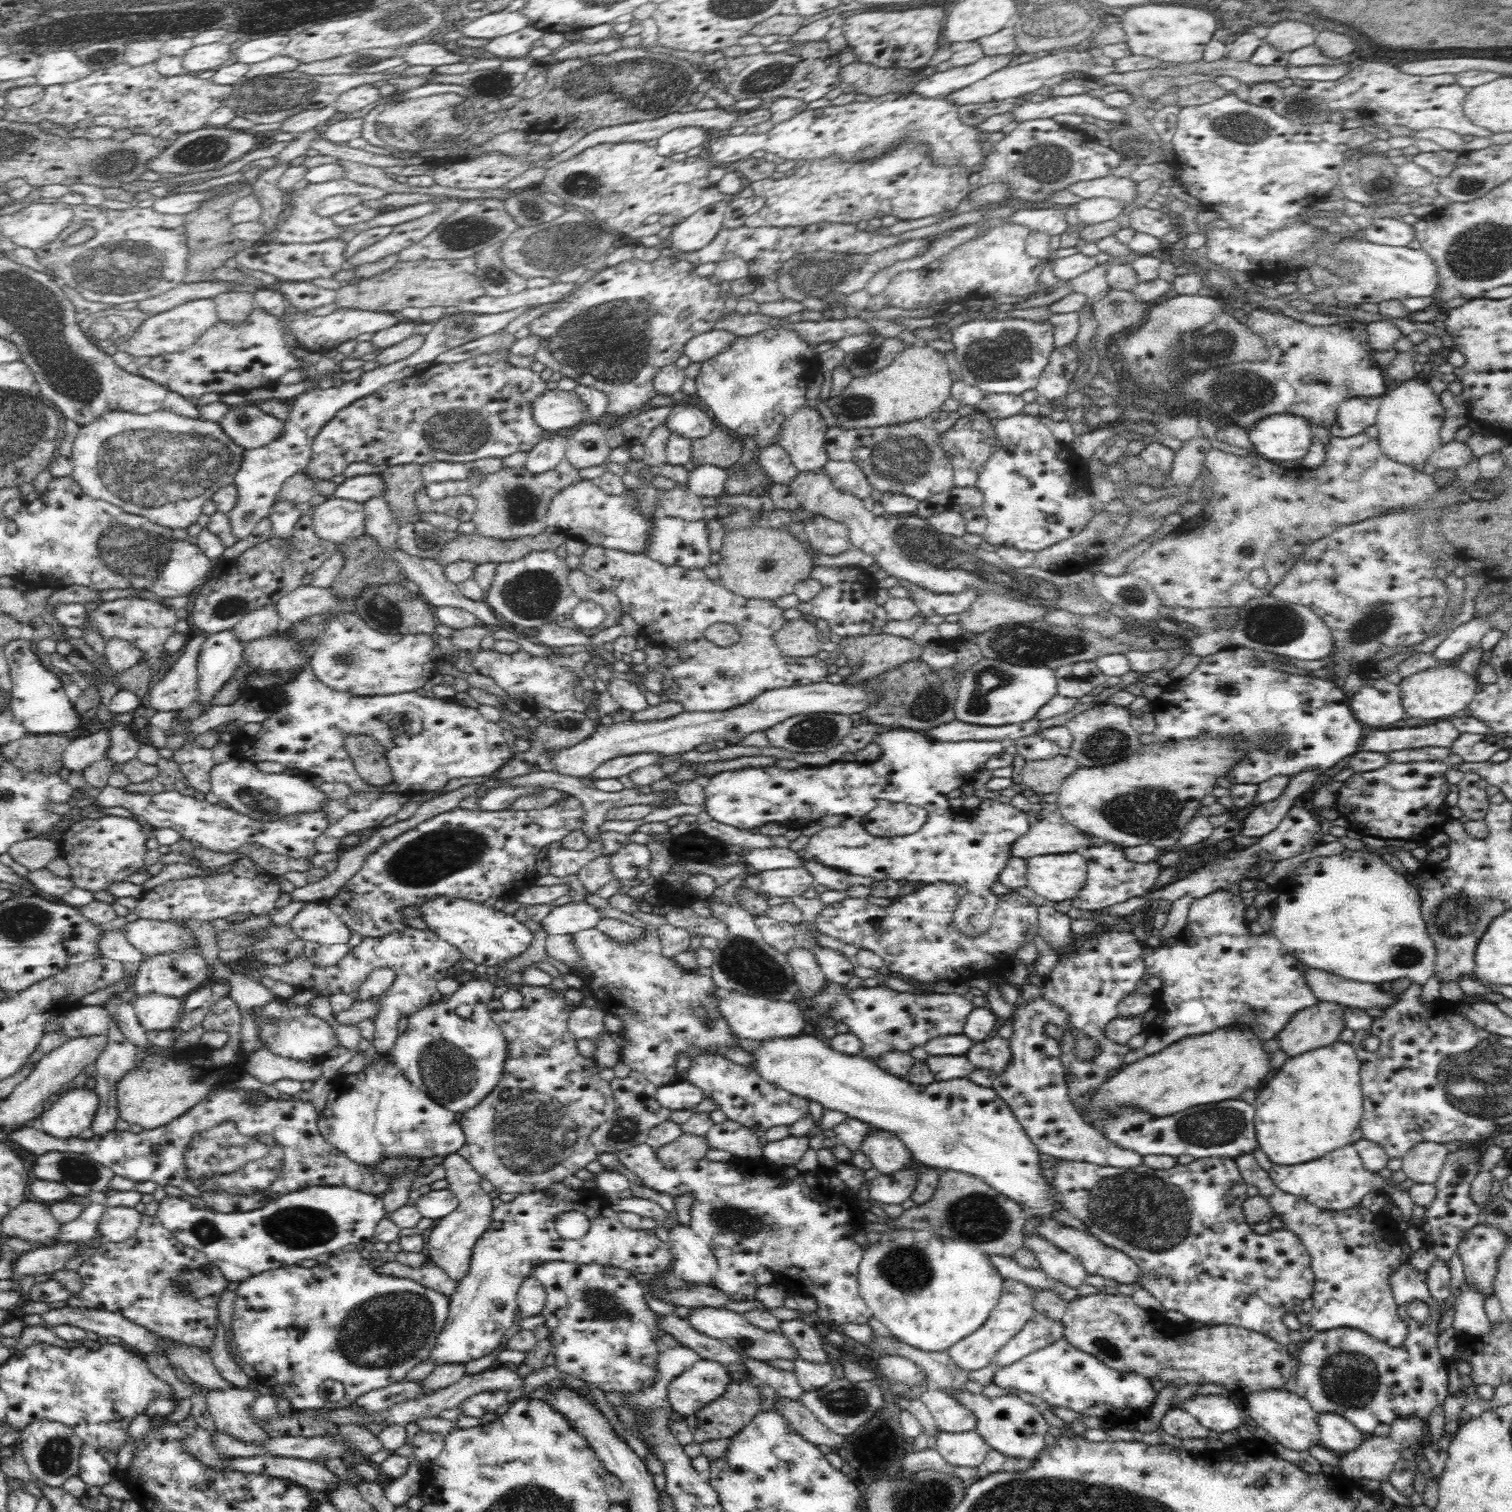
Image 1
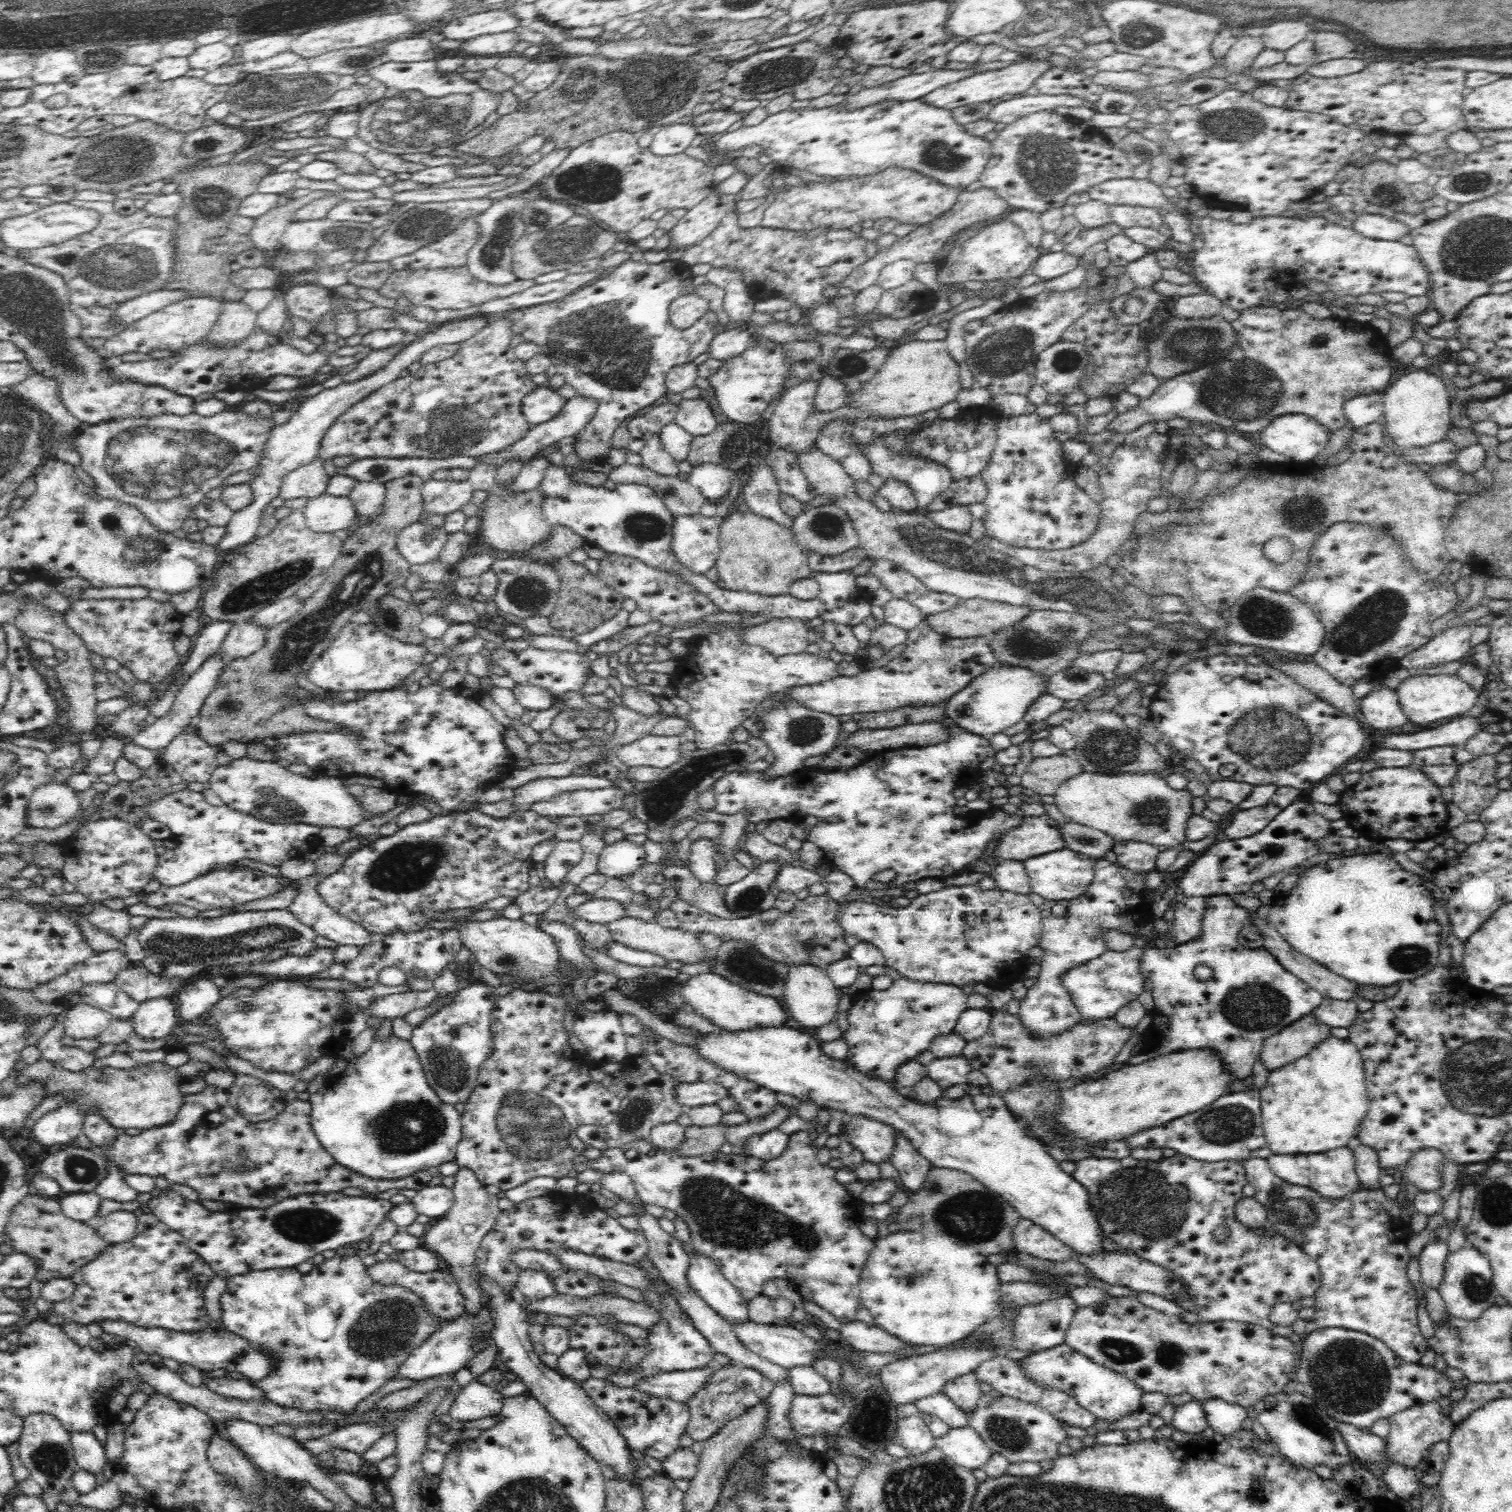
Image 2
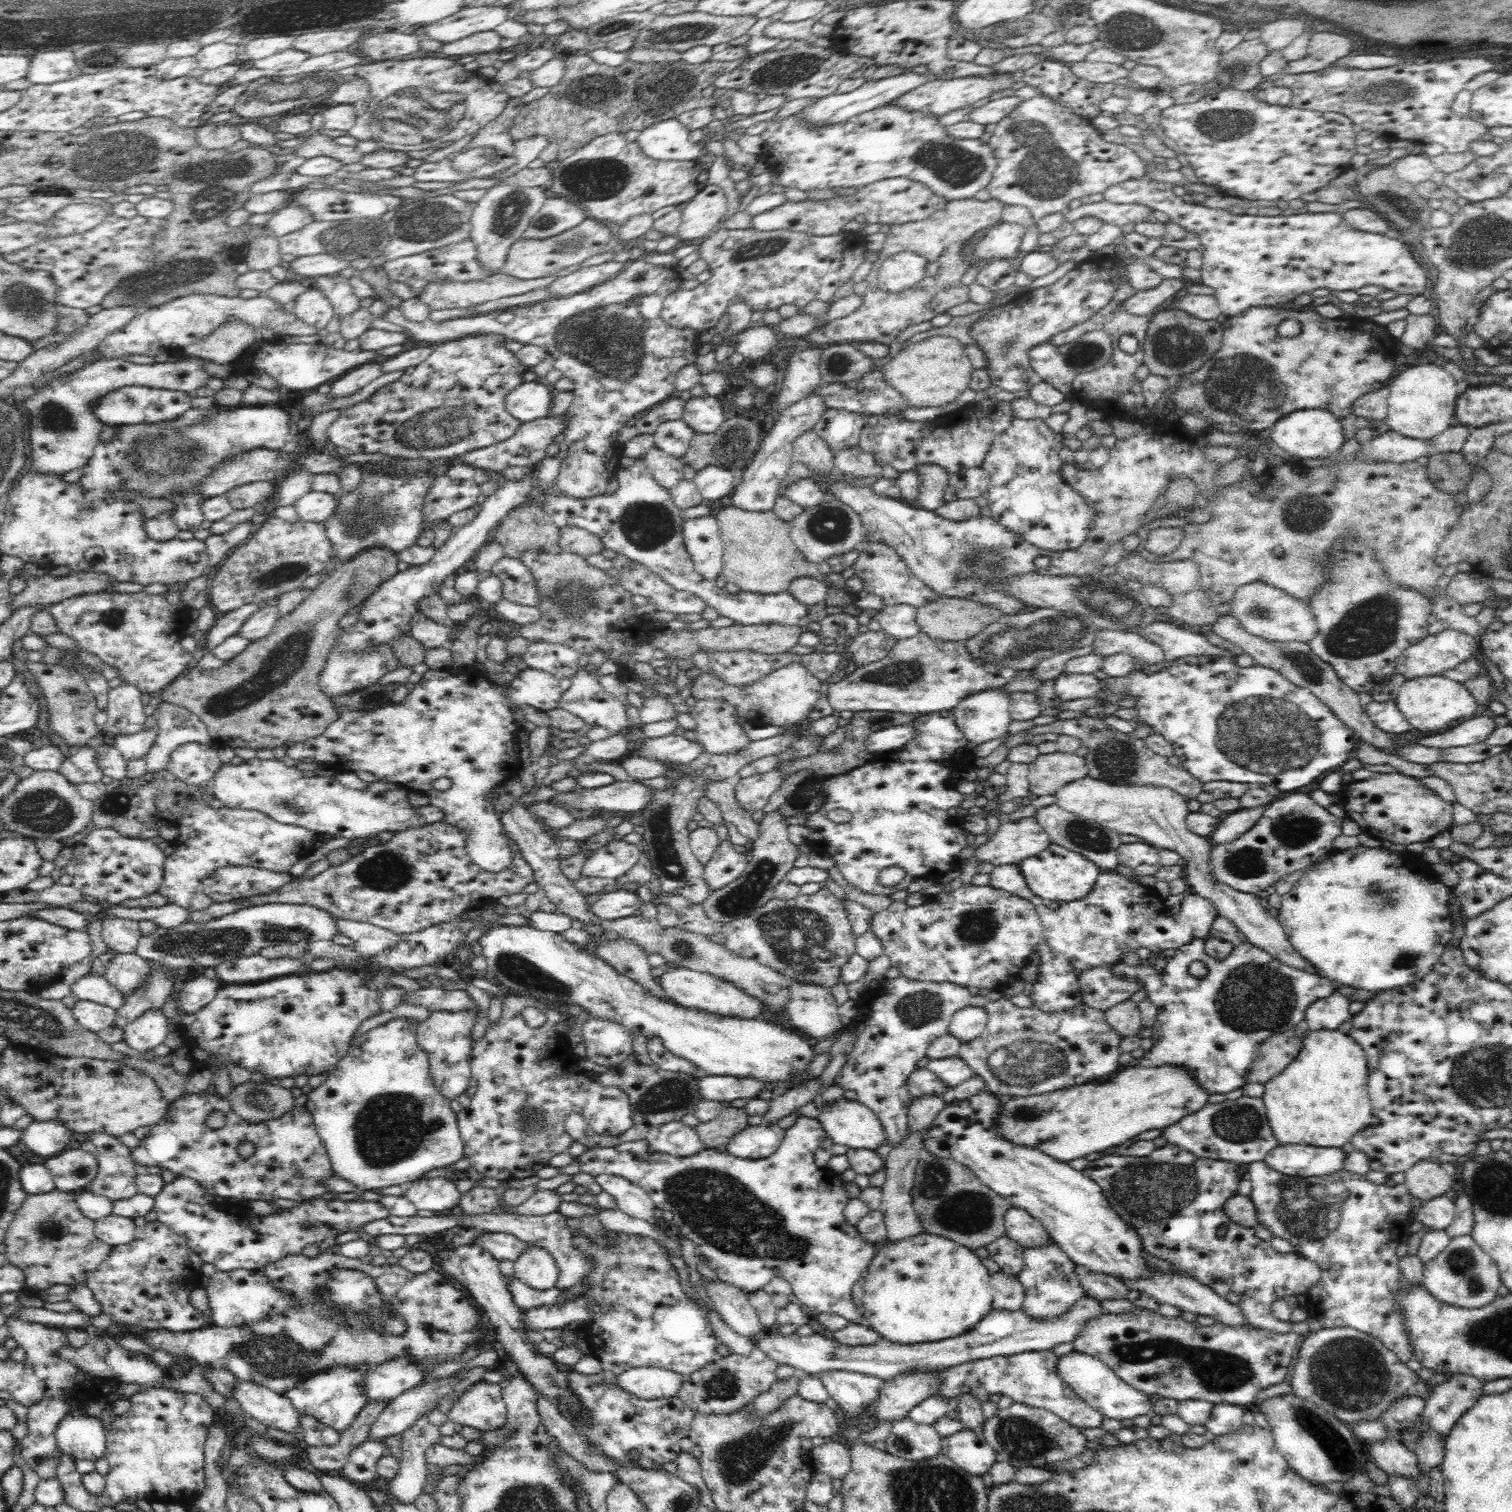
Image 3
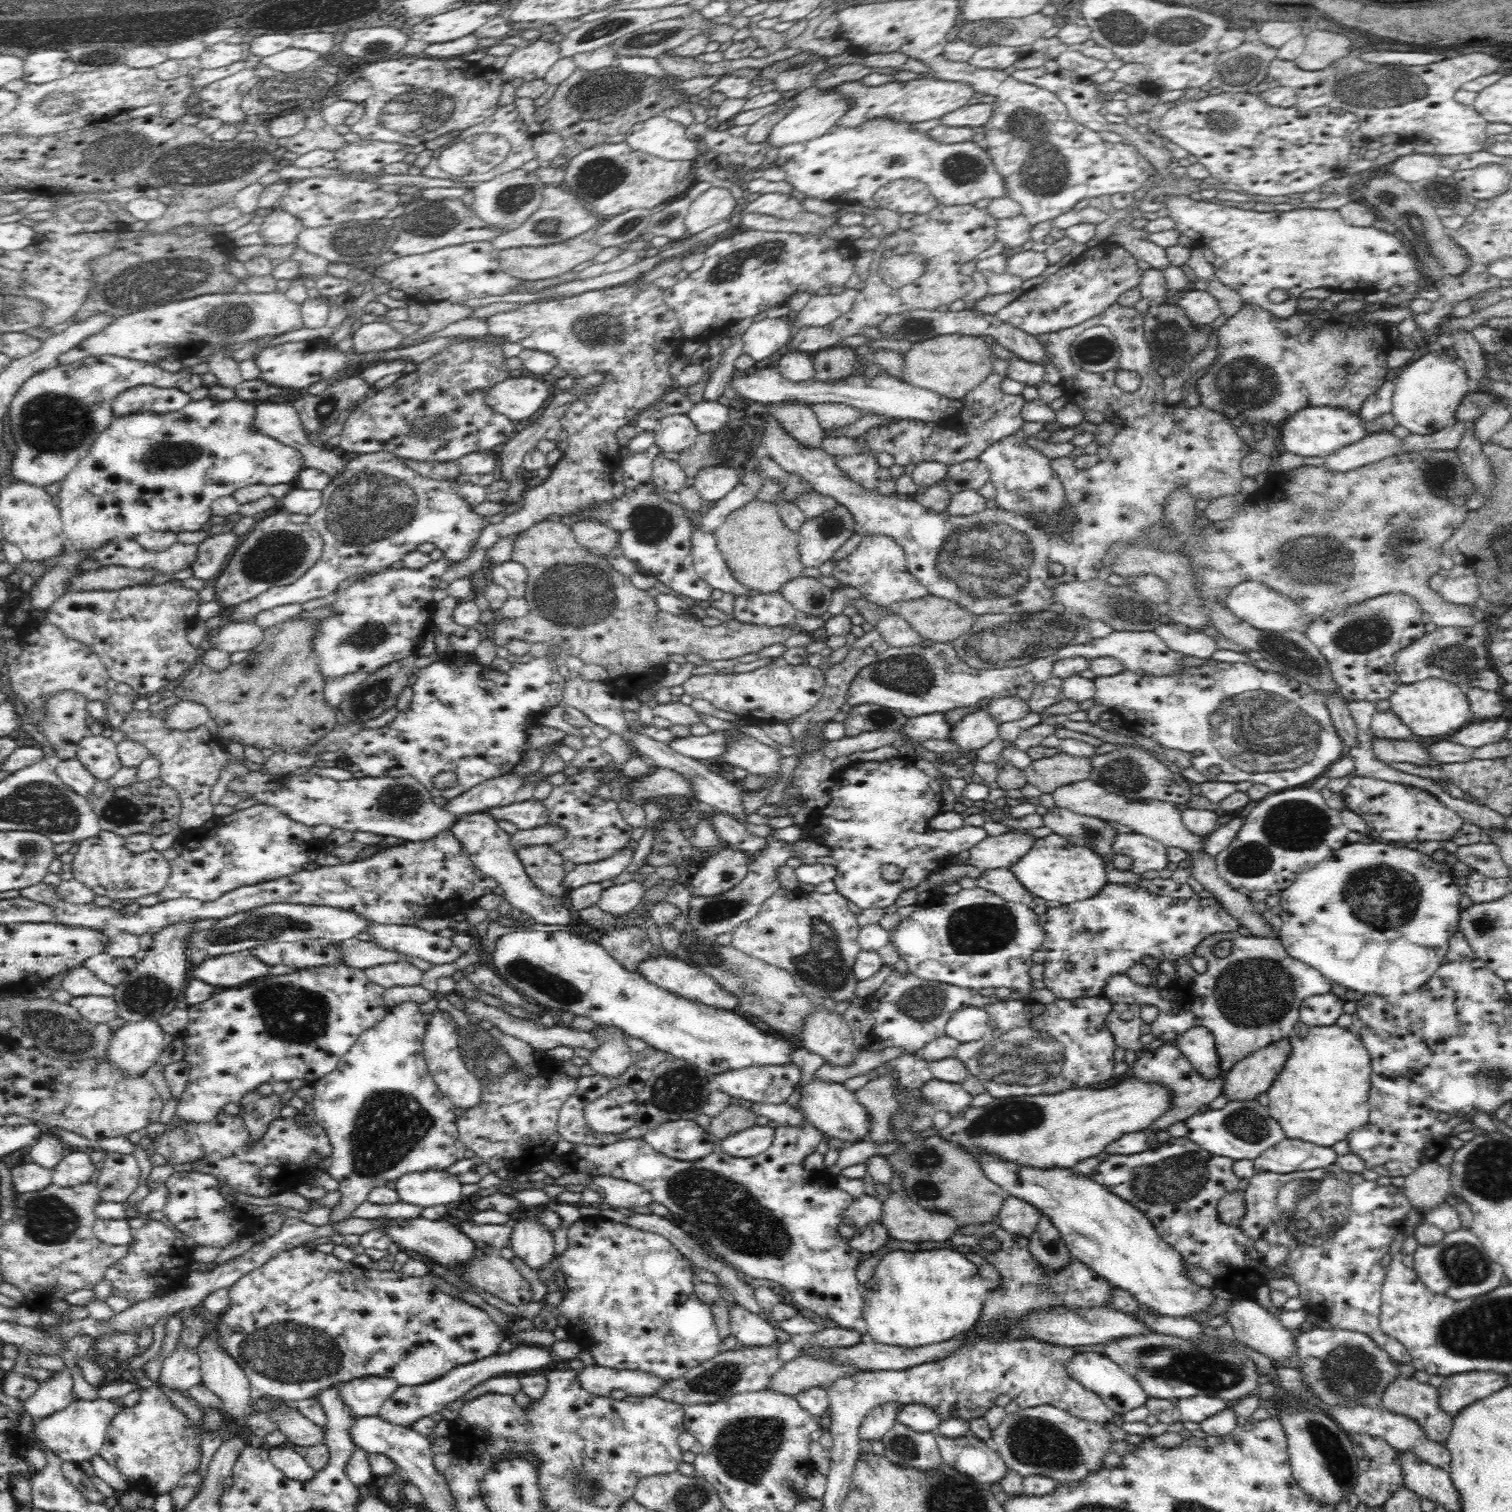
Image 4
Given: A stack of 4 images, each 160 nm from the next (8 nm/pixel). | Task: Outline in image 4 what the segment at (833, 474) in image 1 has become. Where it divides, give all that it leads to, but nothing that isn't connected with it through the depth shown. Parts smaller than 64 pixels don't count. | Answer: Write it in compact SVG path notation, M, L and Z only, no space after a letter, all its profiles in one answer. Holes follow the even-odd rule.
M836 403L815 404L812 409L816 413L816 418L819 420L819 425L824 429L824 432L850 426L866 414L856 408Z

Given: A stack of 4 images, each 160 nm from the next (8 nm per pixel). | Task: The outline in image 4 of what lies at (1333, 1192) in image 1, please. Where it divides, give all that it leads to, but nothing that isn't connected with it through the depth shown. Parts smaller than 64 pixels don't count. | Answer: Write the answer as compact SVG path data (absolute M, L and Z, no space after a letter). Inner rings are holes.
M1285 1138L1255 1158L1254 1168L1256 1172L1265 1170L1276 1174L1311 1171L1334 1164L1337 1156L1332 1148Z

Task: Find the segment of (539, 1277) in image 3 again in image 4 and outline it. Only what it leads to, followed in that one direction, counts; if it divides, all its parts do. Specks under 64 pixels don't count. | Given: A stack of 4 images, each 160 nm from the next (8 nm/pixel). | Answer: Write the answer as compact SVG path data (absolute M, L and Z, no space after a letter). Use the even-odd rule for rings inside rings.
M532 1219L515 1223L510 1242L516 1258L540 1274L554 1260L554 1236Z

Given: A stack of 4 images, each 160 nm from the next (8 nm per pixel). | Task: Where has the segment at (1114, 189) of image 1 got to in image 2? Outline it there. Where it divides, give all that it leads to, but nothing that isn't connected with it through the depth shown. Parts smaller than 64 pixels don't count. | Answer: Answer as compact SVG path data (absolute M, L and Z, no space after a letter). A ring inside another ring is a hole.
M1131 177L1106 180L1091 187L1087 193L1092 200L1101 200L1112 206L1126 204L1156 209L1167 208L1168 212L1175 209L1175 205L1168 203L1161 188L1148 179L1135 180Z

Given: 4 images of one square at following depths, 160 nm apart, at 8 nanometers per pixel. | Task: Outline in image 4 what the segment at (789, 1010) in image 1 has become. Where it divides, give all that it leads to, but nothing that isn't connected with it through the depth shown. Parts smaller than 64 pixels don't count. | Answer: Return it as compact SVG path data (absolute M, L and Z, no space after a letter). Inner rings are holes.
M659 956L658 958L650 957L640 964L639 970L641 970L644 978L648 979L648 982L654 984L657 988L662 988L664 991L686 1000L706 1004L708 1007L733 1013L740 1006L740 999L732 995L732 993L724 991L724 988L720 987L710 975L676 958L663 956Z

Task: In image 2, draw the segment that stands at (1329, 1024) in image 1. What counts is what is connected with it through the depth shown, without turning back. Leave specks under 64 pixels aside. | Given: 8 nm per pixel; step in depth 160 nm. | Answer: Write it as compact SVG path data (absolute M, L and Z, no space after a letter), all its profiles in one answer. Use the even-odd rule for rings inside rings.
M1314 1012L1301 1017L1286 1029L1264 1041L1261 1058L1272 1072L1306 1056L1318 1044L1332 1036L1331 1029L1316 1019Z

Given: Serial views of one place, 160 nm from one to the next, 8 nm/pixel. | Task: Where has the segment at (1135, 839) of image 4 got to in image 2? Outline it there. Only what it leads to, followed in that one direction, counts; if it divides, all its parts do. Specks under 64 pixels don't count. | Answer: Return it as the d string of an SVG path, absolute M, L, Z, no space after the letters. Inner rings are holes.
M1128 841L1115 842L1113 851L1117 862L1110 861L1106 855L1094 859L1092 882L1082 896L1069 901L1065 916L1055 916L1050 911L1051 903L1047 901L1037 906L1043 920L1043 933L1039 947L1044 951L1044 958L1040 963L1041 971L1036 984L1028 989L1024 999L1020 1000L1018 1014L1021 1026L1035 1040L1056 1038L1076 1028L1076 1024L1080 1024L1080 1014L1071 1002L1067 990L1062 987L1059 976L1106 952L1107 948L1100 930L1114 928L1126 934L1137 932L1140 936L1147 938L1158 936L1154 930L1149 908L1140 902L1140 896L1146 890L1146 875L1156 870L1155 864L1160 850L1148 843ZM1204 897L1178 898L1175 903L1175 917L1169 925L1168 934L1162 938L1172 938L1182 944L1200 934L1200 920L1204 914Z

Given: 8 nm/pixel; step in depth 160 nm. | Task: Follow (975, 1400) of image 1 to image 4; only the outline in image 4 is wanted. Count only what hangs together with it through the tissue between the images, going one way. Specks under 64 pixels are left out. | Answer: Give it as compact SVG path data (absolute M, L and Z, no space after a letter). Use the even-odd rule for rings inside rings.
M1042 1405L1006 1413L1004 1420L992 1429L992 1440L1008 1469L1016 1470L1023 1478L1044 1476L1062 1485L1083 1480L1089 1472L1104 1468L1102 1456L1111 1451L1113 1441L1108 1429L1107 1425L1078 1419L1059 1408Z

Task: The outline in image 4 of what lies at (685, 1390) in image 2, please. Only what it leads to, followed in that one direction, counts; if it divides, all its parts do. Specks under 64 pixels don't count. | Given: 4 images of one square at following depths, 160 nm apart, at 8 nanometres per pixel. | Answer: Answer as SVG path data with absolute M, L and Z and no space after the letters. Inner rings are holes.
M596 1364L586 1365L577 1376L581 1387L594 1396L608 1396L612 1390L624 1390L626 1396L652 1396L668 1382L643 1370L614 1370Z

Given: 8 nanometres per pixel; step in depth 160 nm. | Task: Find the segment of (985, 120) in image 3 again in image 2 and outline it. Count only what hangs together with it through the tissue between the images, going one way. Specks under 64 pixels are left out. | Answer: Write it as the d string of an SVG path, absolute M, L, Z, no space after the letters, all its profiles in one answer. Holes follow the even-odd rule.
M1060 94L1060 96L1016 96L1012 100L1006 100L1000 104L994 104L992 112L988 119L996 120L996 122L1004 122L1004 124L1010 124L1018 118L1028 116L1028 114L1036 114L1038 112L1050 112L1054 110L1056 106L1066 106L1066 108L1072 108L1072 106L1080 106L1080 108L1090 108L1094 113L1098 112L1097 105L1082 98L1076 98L1076 96L1070 96L1070 94Z

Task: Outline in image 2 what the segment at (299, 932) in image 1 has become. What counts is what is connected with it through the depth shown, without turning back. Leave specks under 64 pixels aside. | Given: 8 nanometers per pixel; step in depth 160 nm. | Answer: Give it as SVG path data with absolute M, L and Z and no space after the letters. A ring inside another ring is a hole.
M310 875L301 881L291 881L289 887L297 888L295 901L288 911L302 923L314 930L318 936L324 936L338 946L354 944L360 949L368 944L368 931L360 925L331 909L317 891L316 875Z

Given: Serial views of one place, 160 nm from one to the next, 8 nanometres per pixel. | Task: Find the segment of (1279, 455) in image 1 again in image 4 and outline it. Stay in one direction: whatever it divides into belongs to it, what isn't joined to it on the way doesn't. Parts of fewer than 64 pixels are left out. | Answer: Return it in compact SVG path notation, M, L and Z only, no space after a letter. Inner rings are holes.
M1315 406L1304 408L1289 416L1282 424L1278 436L1286 452L1306 456L1319 456L1326 458L1334 454L1339 448L1358 442L1369 431L1369 425L1362 423L1362 418L1357 413L1351 413L1331 406Z

